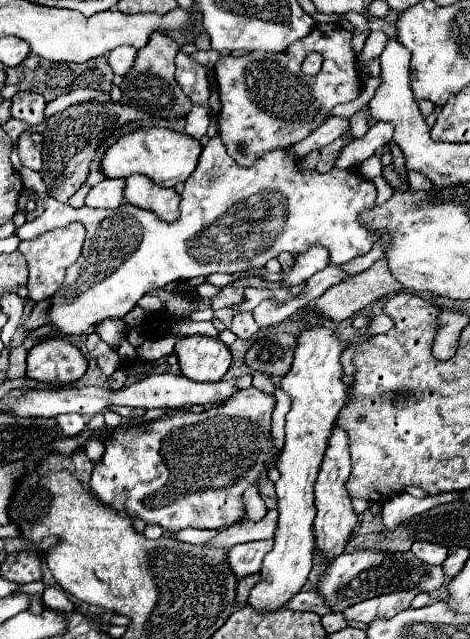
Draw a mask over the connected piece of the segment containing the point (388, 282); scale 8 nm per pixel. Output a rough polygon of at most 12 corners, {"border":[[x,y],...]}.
{"border":[[381,258],[309,304],[333,320],[351,318],[403,284]]}

